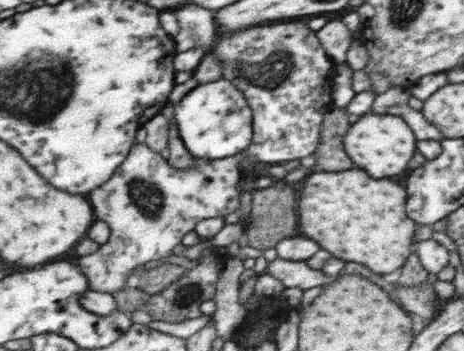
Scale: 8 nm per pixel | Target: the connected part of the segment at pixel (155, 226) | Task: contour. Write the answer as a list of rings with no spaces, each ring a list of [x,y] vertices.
[[[136,142],[127,156],[127,160],[119,166],[118,172],[111,177],[110,181],[105,182],[99,189],[93,190],[87,198],[94,206],[97,218],[109,223],[112,230],[111,240],[103,246],[98,252],[86,257],[79,256],[79,269],[89,277],[89,288],[107,292],[113,295],[117,290],[123,290],[125,286],[134,285],[137,270],[141,270],[145,264],[153,260],[161,260],[174,254],[179,244],[183,244],[186,234],[196,230],[196,226],[201,220],[207,218],[217,218],[217,216],[227,216],[233,212],[239,213],[239,221],[245,218],[241,200],[239,200],[239,182],[241,174],[239,167],[246,162],[247,157],[241,158],[239,154],[235,158],[211,160],[205,158],[196,158],[197,166],[191,170],[179,170],[173,168],[167,159],[163,158],[158,151],[151,150],[150,146],[144,143]]]

